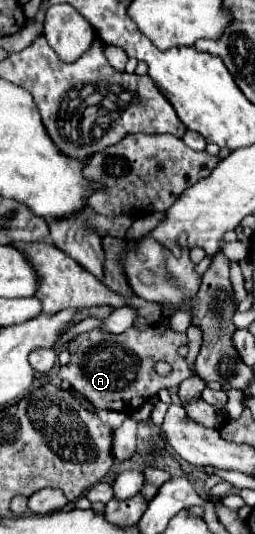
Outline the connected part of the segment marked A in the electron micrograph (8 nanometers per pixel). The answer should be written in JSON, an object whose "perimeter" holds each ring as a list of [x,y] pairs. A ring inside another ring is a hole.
{"perimeter":[[[159,324],[149,326],[143,332],[131,326],[121,334],[95,328],[91,332],[79,334],[75,340],[69,342],[67,350],[71,354],[71,360],[67,366],[61,366],[57,374],[61,380],[69,382],[73,390],[83,394],[93,406],[131,412],[131,408],[137,410],[161,388],[175,388],[183,382],[181,356],[177,354],[177,348],[183,344],[189,344],[185,332],[175,332],[171,328],[161,332]],[[159,360],[165,360],[173,366],[173,372],[169,376],[159,376],[153,370],[155,362]]]}

